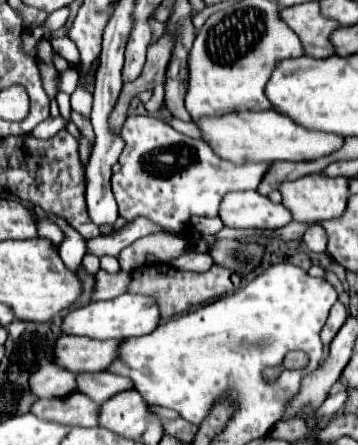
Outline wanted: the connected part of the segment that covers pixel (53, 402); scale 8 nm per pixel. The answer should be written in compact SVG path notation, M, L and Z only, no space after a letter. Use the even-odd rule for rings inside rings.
M78 391L60 399L38 399L32 405L32 413L38 419L64 423L72 427L96 427L98 425L98 405Z

